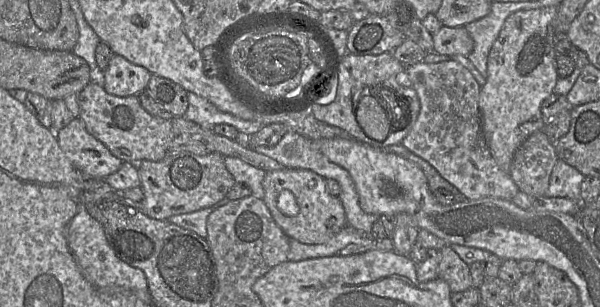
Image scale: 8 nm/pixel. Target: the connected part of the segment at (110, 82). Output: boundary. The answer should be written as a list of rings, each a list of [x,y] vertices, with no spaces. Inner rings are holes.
[[[114,54],[99,80],[107,93],[119,97],[137,96],[147,88],[151,73],[144,67]]]

